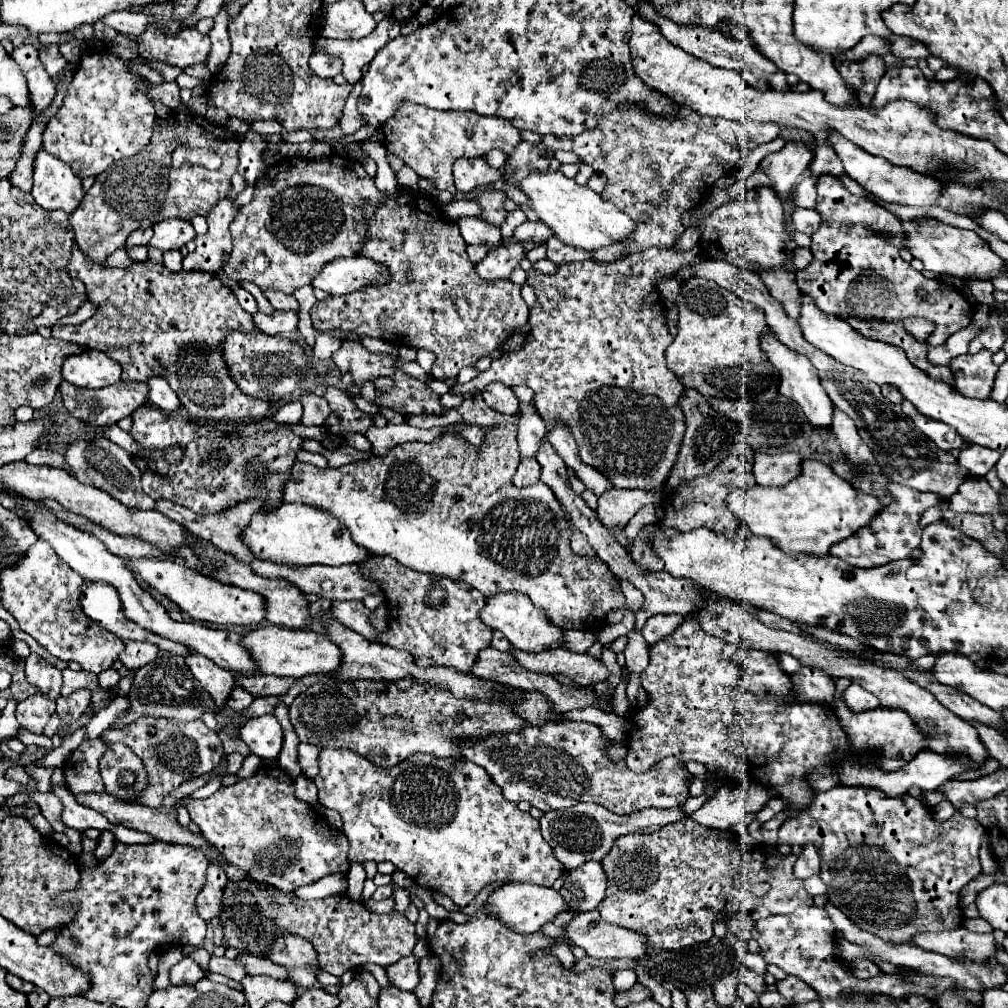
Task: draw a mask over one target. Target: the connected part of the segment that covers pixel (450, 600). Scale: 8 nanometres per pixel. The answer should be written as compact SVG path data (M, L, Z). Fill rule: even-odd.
M374 555L374 557L368 557L364 563L360 563L360 567L366 577L372 577L384 589L386 607L388 607L388 615L390 615L388 629L370 641L412 653L420 667L442 665L442 667L456 667L458 671L464 671L464 673L468 673L472 669L472 665L478 657L478 651L482 651L484 647L490 647L492 629L480 621L480 609L484 607L486 597L480 591L472 589L468 583L412 571L412 569L396 563L392 557Z

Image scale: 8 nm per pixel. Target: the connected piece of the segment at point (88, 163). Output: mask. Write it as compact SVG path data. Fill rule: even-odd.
M86 51L74 71L72 83L68 85L66 97L60 109L50 117L44 131L44 149L58 157L64 163L70 163L74 173L84 179L88 175L98 175L108 169L114 161L140 153L152 137L154 127L154 103L140 93L140 85L136 85L136 73L130 71L128 61L120 61L120 57L112 51Z

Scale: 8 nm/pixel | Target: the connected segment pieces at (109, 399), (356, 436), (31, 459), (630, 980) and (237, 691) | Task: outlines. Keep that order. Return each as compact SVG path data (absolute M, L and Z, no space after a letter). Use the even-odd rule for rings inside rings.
M62 381L60 393L62 393L64 407L68 409L68 413L72 417L84 421L86 425L96 425L96 427L114 425L122 417L130 417L140 405L144 405L148 401L146 383L116 383L116 385L104 387L104 389L80 389L76 385L70 385L68 381Z
M348 433L346 435L346 443L350 447L358 449L358 451L370 451L372 449L372 443L364 435L360 435L360 433Z
M43 446L42 448L39 447L35 449L25 458L25 460L32 465L51 465L55 467L63 467L64 460L64 469L74 476L74 473L66 463L64 456L55 450L49 449L48 447Z
M620 969L614 975L614 987L620 989L620 991L626 991L626 989L634 987L634 983L636 983L636 973L632 969Z
M234 687L232 697L228 697L228 707L234 709L234 711L242 711L242 709L248 709L252 701L254 701L254 697L246 689Z

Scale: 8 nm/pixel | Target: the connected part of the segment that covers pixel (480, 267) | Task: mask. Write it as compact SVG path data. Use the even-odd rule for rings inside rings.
M508 243L500 245L500 249L488 251L488 255L476 263L476 273L490 281L490 279L508 279L512 269L520 265L520 259L524 257L524 247L520 243Z

